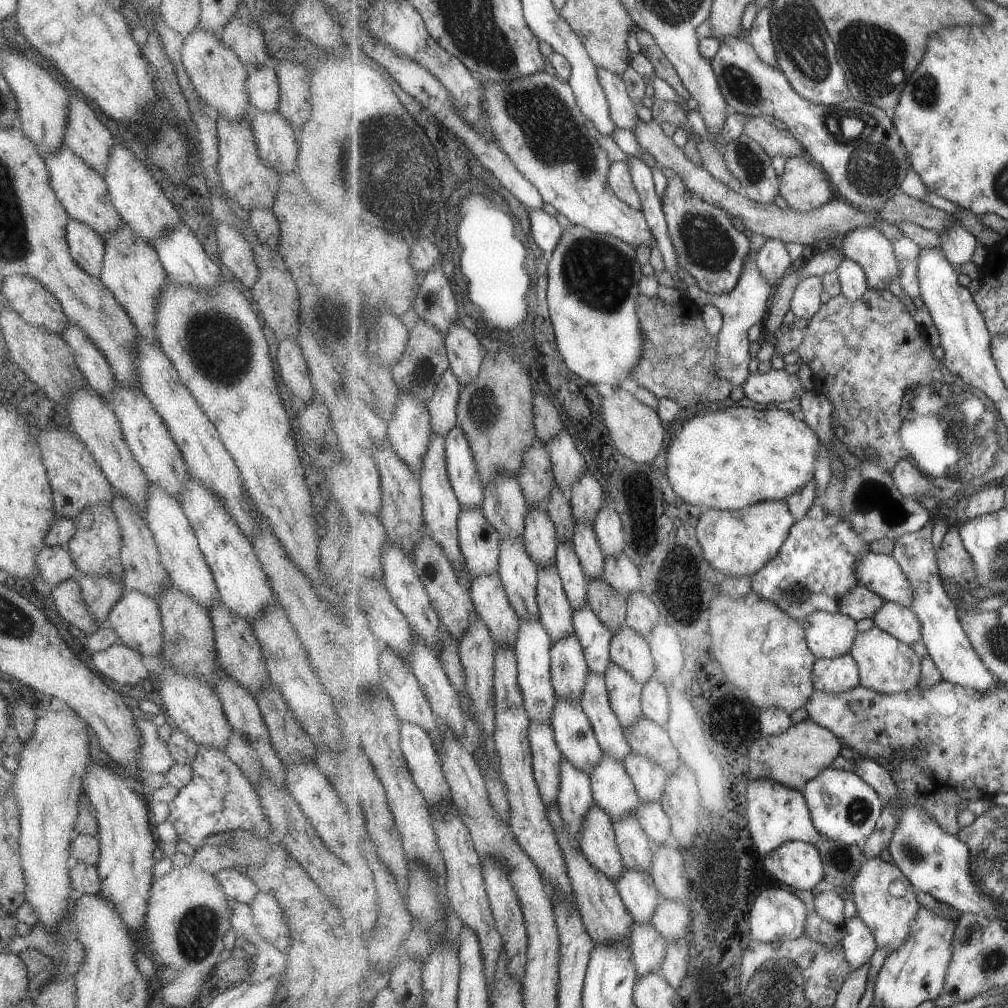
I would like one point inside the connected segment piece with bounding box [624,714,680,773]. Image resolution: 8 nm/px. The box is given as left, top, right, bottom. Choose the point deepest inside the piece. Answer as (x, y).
(646, 737)

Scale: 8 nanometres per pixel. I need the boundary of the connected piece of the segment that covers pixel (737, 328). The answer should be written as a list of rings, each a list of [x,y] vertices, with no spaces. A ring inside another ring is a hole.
[[[751,252],[744,274],[741,276],[737,287],[729,293],[721,295],[710,294],[702,290],[697,284],[686,288],[686,295],[691,301],[696,301],[699,307],[713,304],[717,306],[724,317],[724,328],[718,335],[718,362],[720,364],[719,376],[728,379],[731,384],[740,386],[745,380],[749,379],[749,362],[751,362],[751,354],[749,354],[749,328],[751,326],[761,325],[765,320],[765,314],[768,314],[769,303],[774,294],[775,288],[771,287],[763,274],[759,271],[756,264],[757,252]]]

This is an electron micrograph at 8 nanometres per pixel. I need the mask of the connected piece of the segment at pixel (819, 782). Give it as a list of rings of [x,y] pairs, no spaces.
[[[829,767],[809,781],[803,792],[812,811],[813,824],[820,834],[847,846],[863,845],[873,834],[884,812],[885,802],[879,792],[852,771]]]

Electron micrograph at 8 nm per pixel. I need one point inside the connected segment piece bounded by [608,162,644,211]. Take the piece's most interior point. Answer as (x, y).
(621, 180)

